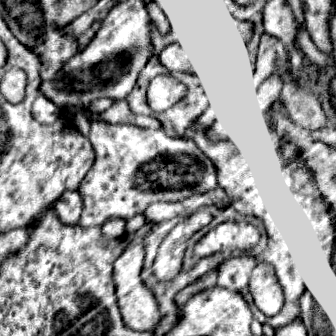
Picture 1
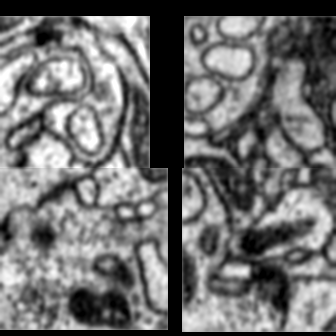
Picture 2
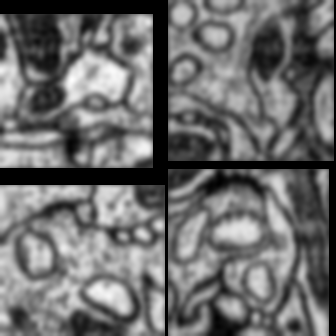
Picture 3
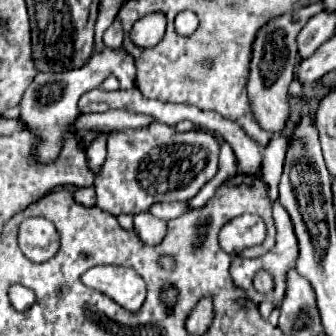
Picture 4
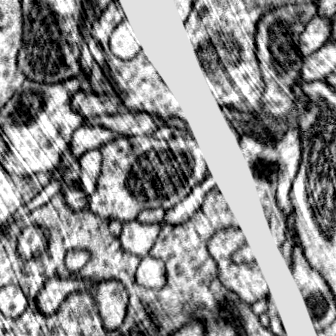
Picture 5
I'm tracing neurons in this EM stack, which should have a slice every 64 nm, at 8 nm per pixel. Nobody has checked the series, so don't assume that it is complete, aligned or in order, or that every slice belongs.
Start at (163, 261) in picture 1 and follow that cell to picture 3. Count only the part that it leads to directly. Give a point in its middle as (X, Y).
(189, 234)

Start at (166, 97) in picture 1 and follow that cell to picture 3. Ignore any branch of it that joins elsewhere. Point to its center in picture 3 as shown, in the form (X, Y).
(183, 71)

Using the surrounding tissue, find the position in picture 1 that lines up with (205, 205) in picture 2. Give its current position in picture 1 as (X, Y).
(4, 54)

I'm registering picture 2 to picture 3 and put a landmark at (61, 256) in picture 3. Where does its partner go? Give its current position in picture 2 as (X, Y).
(64, 234)

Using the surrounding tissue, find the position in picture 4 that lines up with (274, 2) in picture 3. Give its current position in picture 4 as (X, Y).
(276, 10)

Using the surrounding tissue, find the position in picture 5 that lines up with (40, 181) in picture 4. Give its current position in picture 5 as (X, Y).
(37, 182)

